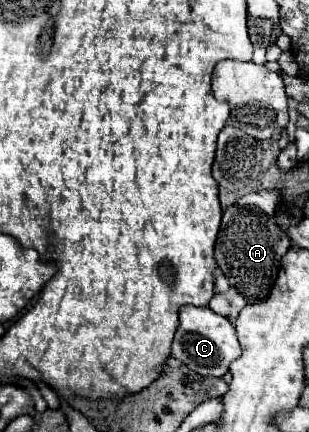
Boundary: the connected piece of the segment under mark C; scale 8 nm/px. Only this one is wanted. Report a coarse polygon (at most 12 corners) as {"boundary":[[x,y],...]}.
{"boundary":[[186,305],[170,355],[222,377],[240,357],[234,325]]}

